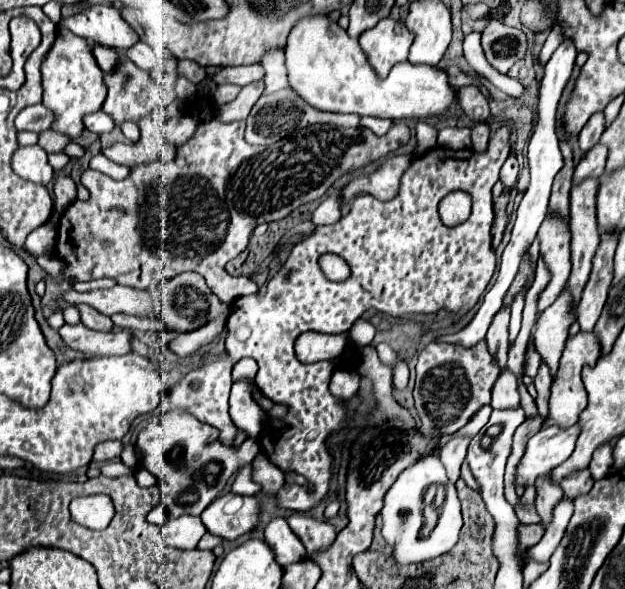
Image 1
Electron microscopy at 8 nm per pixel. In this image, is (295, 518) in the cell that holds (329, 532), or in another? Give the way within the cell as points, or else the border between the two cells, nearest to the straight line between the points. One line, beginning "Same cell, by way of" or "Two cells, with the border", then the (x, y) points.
Same cell, by way of (312, 524)

